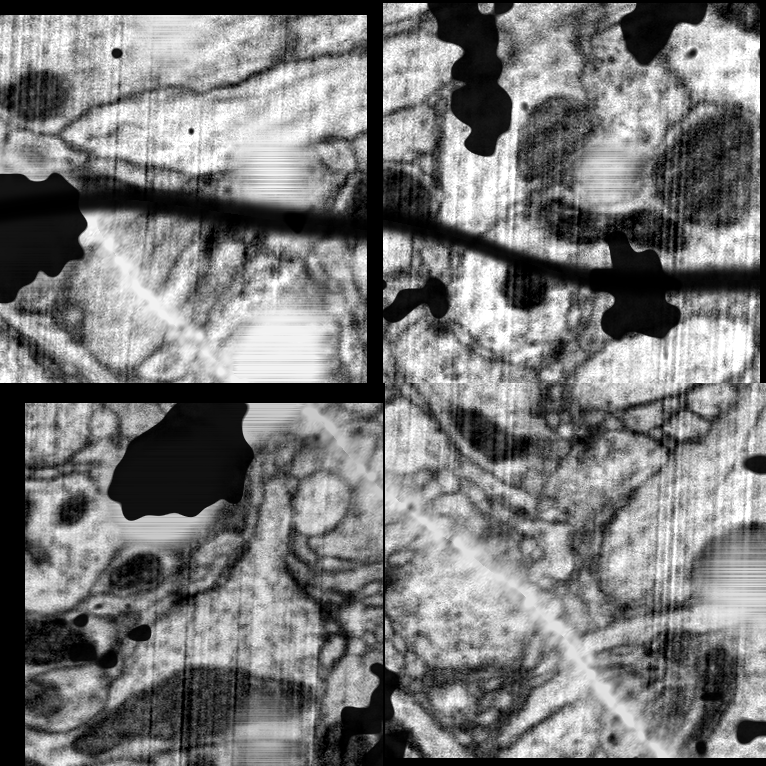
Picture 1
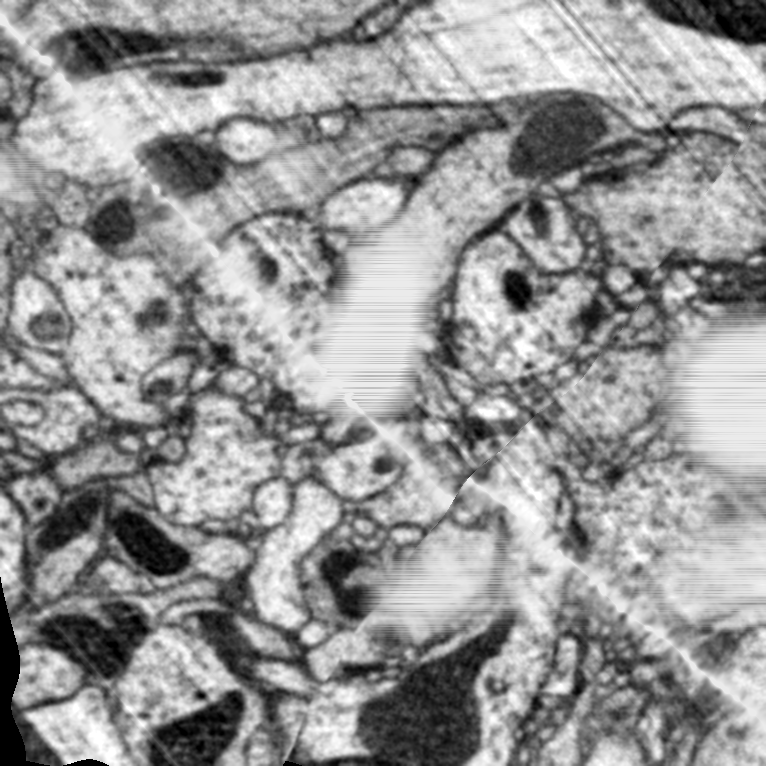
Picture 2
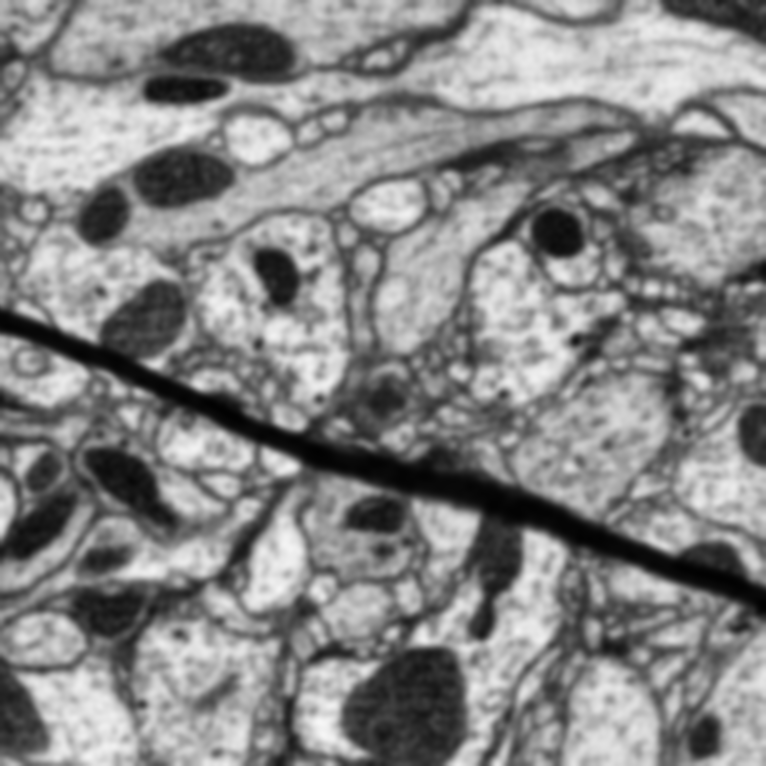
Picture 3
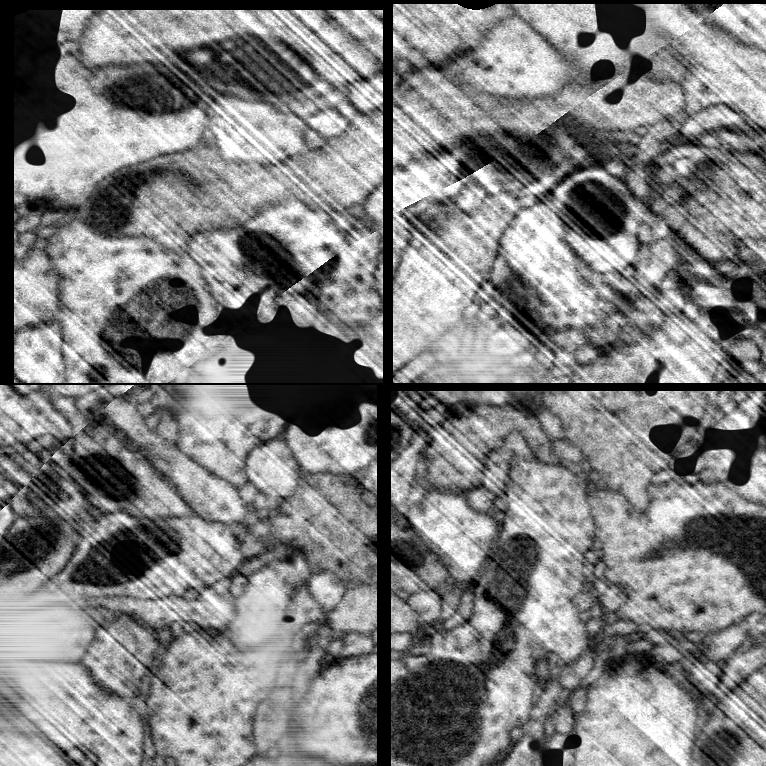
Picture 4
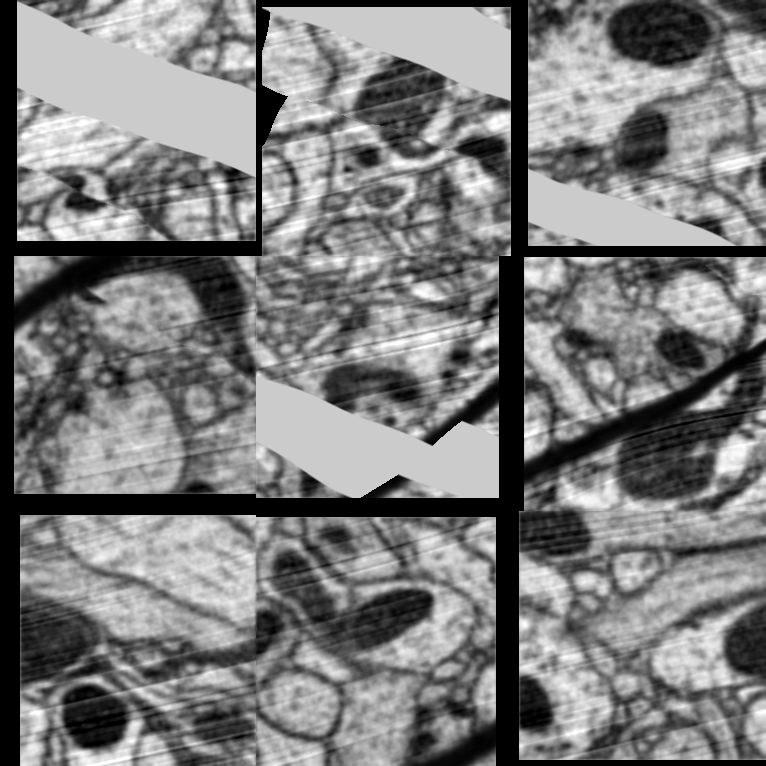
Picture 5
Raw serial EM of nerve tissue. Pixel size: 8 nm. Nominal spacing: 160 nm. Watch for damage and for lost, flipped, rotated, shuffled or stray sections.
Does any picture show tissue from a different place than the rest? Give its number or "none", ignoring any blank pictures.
none

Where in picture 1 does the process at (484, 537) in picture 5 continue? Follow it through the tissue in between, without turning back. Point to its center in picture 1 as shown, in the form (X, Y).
(320, 504)

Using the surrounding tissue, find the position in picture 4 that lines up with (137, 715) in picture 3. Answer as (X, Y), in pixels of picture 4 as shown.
(143, 714)

